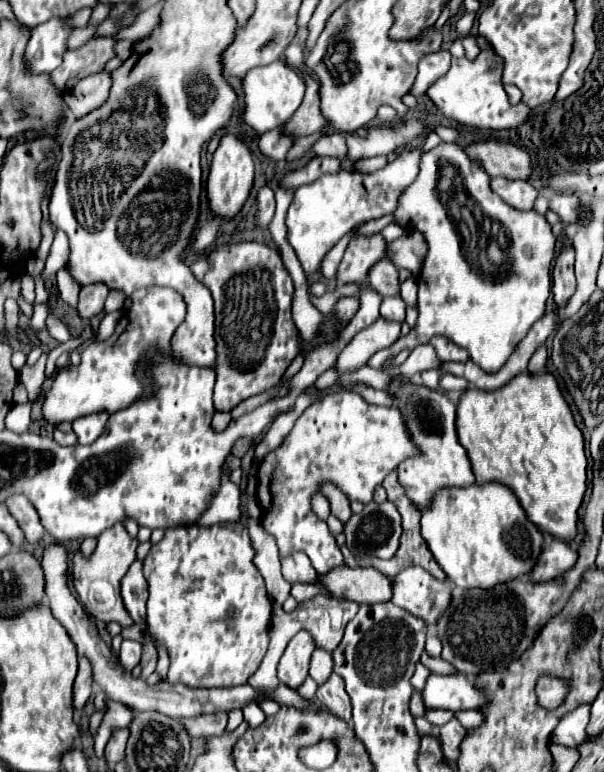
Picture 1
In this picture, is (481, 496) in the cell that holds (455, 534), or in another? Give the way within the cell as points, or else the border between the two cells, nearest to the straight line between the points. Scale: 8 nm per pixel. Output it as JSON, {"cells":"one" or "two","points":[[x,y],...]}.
{"cells":"one","points":[[477,537]]}

